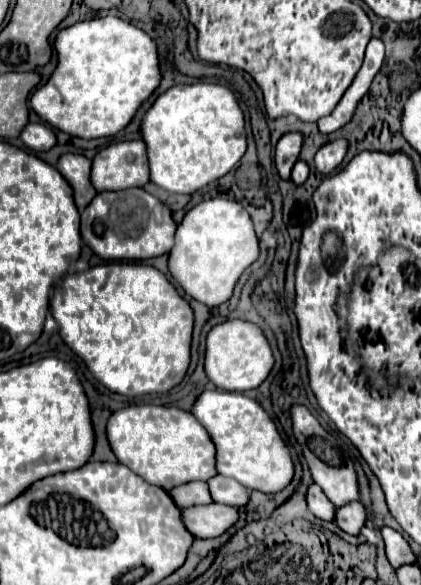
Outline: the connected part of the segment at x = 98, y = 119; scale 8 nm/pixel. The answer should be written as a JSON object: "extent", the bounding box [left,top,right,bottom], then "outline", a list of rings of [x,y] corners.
{"extent":[29,16,161,138],"outline":[[[115,16],[93,18],[57,30],[53,50],[57,54],[57,66],[51,72],[49,80],[33,90],[33,94],[29,96],[29,106],[51,128],[77,138],[105,138],[123,130],[133,118],[135,110],[141,106],[141,102],[151,96],[161,80],[155,42],[141,28]]]}

